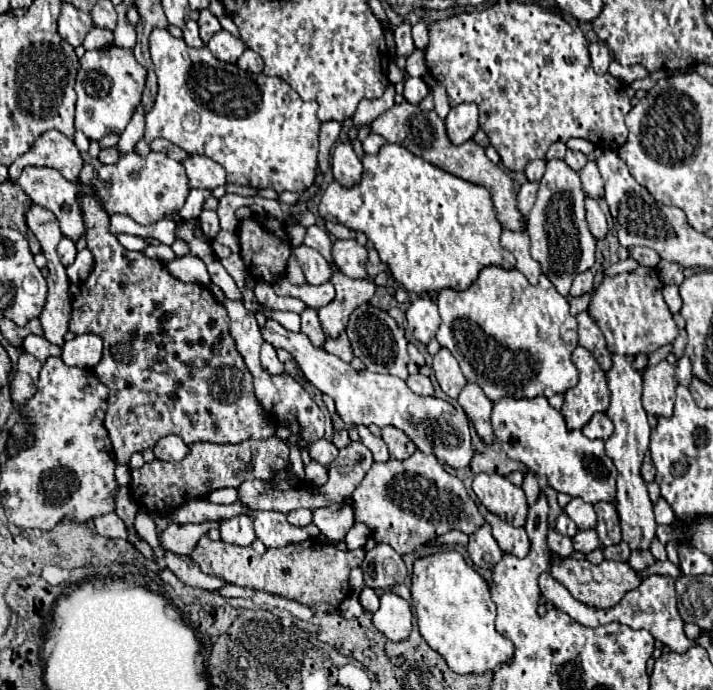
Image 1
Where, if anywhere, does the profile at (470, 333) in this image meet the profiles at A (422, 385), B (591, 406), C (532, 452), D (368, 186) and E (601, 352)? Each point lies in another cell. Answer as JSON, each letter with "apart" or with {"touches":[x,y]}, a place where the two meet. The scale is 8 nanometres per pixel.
{"A":"apart","B":{"touches":[576,368]},"C":{"touches":[520,398]},"D":{"touches":[475,278]},"E":{"touches":[577,330]}}

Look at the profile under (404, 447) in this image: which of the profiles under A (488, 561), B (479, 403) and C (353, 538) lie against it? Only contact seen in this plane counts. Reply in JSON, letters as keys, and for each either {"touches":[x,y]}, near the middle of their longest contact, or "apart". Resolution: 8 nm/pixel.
{"A":"apart","B":"apart","C":"apart"}

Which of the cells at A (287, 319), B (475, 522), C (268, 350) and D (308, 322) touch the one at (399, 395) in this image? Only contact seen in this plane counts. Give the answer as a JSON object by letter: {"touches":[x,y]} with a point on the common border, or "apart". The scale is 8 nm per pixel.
{"A":{"touches":[283,326]},"B":{"touches":[432,454]},"C":{"touches":[270,344]},"D":{"touches":[310,340]}}

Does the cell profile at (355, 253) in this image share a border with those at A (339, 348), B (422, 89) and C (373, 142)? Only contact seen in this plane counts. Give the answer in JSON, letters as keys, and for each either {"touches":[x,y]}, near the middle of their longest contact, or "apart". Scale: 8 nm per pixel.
{"A":"apart","B":"apart","C":"apart"}

